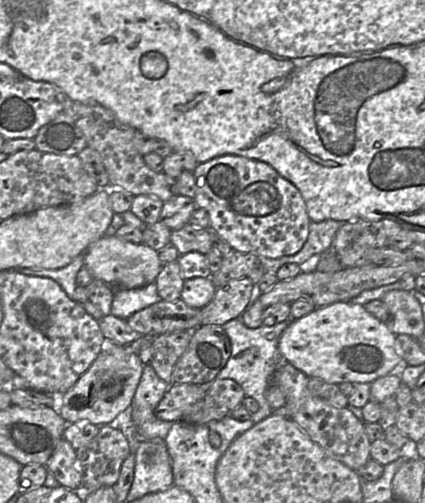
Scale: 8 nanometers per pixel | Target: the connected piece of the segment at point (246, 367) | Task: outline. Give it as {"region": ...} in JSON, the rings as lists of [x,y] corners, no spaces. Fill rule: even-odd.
{"region":[[[236,318],[222,325],[231,343],[231,355],[216,378],[233,379],[241,386],[247,397],[252,397],[258,402],[258,410],[249,418],[254,424],[274,412],[266,399],[266,391],[271,384],[274,371],[280,366],[279,338],[292,321],[291,318],[288,318],[288,320],[272,326],[262,325],[257,328],[249,328],[243,324],[240,318]]]}

